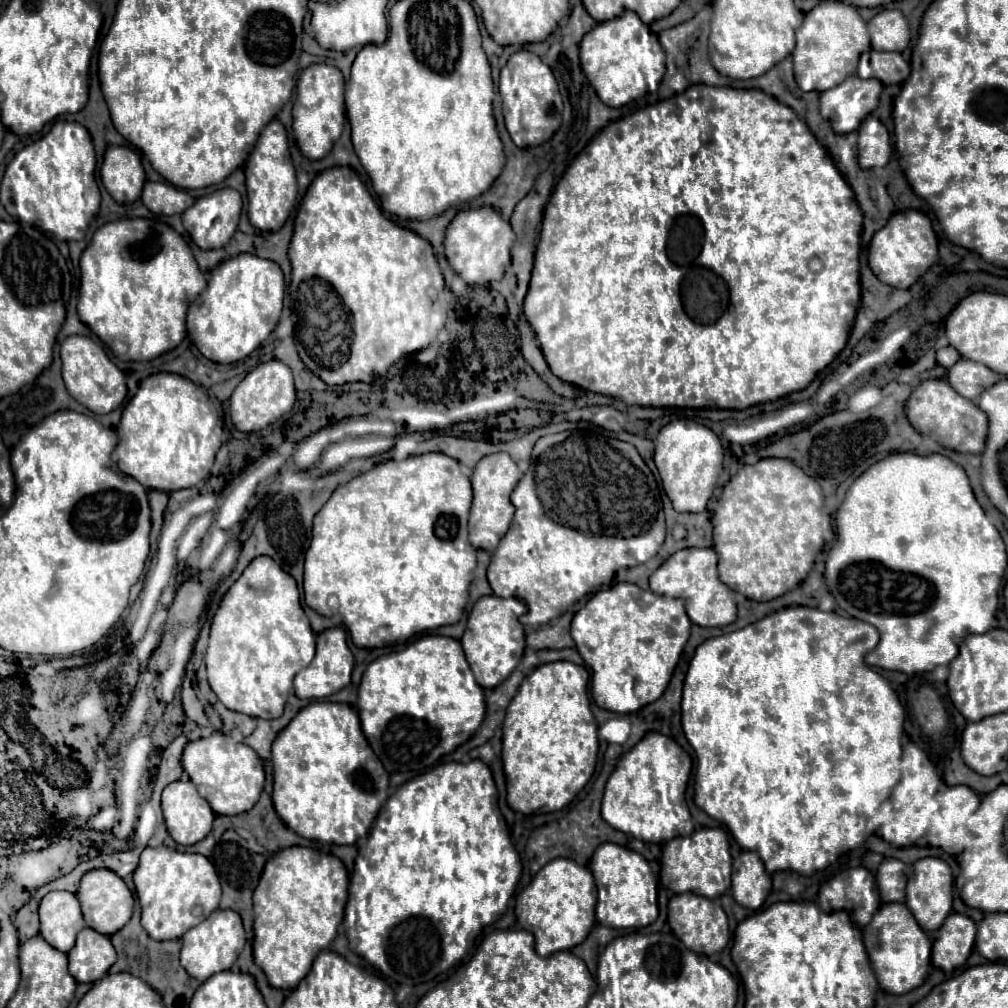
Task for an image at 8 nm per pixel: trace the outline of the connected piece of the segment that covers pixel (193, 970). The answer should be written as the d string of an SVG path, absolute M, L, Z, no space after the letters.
M215 910L211 912L203 922L199 922L197 926L189 928L183 936L181 936L181 966L199 982L203 982L205 978L221 972L221 970L229 970L233 966L233 962L237 960L237 956L241 954L243 946L245 946L245 930L241 924L241 918L237 912L233 910Z

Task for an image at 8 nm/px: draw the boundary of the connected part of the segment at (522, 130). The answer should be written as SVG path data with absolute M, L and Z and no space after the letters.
M527 50L511 54L505 68L500 72L499 93L503 101L505 128L509 130L509 136L515 142L515 146L525 148L527 138L529 146L539 146L547 142L561 126L563 100L557 88L557 80L551 68L545 66L537 54Z

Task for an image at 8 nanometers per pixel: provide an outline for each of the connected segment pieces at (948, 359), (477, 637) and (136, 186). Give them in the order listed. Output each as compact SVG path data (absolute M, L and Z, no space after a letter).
M951 346L937 350L937 362L939 362L941 366L945 366L945 368L951 368L959 358L961 358L959 352L957 352L955 348L951 348Z
M483 596L475 602L465 634L461 638L461 646L465 650L467 662L475 674L475 680L483 688L495 688L501 684L519 664L525 650L525 632L519 616L525 614L527 606L517 598L499 598L499 596Z
M109 146L101 166L107 192L121 204L133 204L141 196L145 170L139 154L129 146Z

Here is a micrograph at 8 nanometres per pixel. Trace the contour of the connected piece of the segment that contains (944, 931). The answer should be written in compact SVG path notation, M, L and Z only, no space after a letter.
M951 912L935 934L931 949L933 966L945 972L963 966L974 948L975 934L977 926L969 916Z

